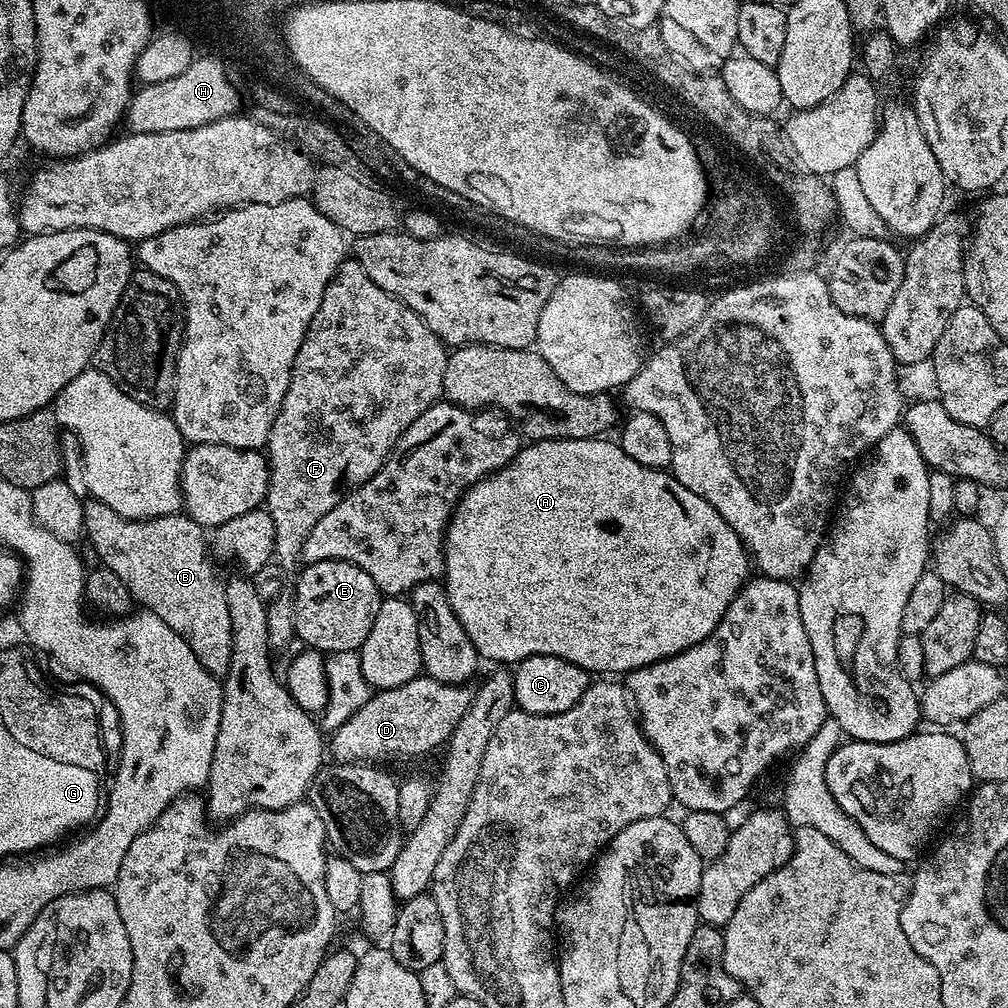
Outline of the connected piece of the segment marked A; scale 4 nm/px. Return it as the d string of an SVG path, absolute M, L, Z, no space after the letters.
M597 438L595 440L538 440L521 447L520 453L504 468L491 472L489 476L479 480L477 484L472 485L461 496L460 503L456 505L456 511L453 512L452 519L448 522L448 528L444 531L444 575L442 583L446 594L450 598L450 606L454 606L454 614L458 614L458 622L462 622L462 630L466 630L470 642L474 642L474 650L481 661L493 660L493 665L496 666L515 666L521 660L531 656L557 656L566 662L574 662L579 668L585 668L590 674L596 674L596 672L627 674L638 670L642 666L650 666L654 662L670 658L674 654L702 642L709 636L718 626L718 622L722 622L726 610L734 602L734 598L739 594L741 588L748 583L750 579L748 564L750 568L748 549L738 538L738 534L734 534L734 530L730 530L726 518L722 518L722 514L718 514L718 510L714 510L714 506L710 506L710 502L706 502L706 498L698 498L698 494L694 494L694 490L686 490L686 486L682 486L682 482L678 482L671 471L642 466L642 462L634 462L634 458L630 458L630 454L626 454L626 450L622 450L619 443L612 441L611 444L608 438Z

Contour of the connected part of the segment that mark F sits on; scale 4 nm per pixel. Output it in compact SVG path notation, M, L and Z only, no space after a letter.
M345 258L340 263L322 294L322 306L318 306L302 346L298 346L290 386L266 445L266 507L270 518L274 518L274 556L283 568L292 570L296 560L298 564L310 530L340 501L344 480L348 486L365 484L395 453L396 444L408 427L444 396L447 361L446 346L417 312L382 290L355 258Z

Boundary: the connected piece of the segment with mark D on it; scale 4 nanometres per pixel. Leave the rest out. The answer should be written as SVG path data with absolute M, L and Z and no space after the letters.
M426 674L415 676L397 688L373 691L371 698L330 736L330 756L341 764L384 762L391 756L424 756L431 748L447 745L462 714L472 705L471 687L443 684Z

